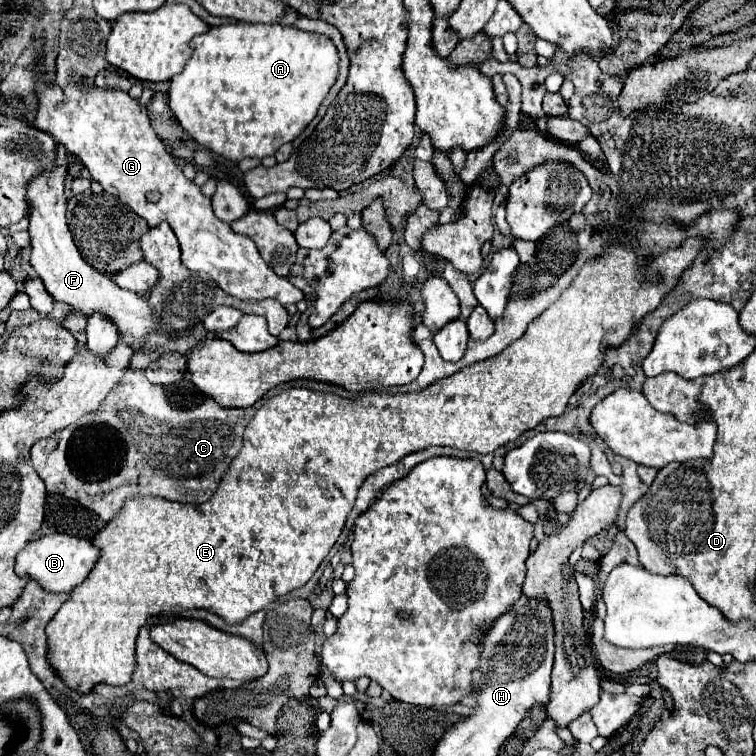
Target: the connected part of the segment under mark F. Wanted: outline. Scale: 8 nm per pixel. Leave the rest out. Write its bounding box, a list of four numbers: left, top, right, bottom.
[26,144,178,350]

